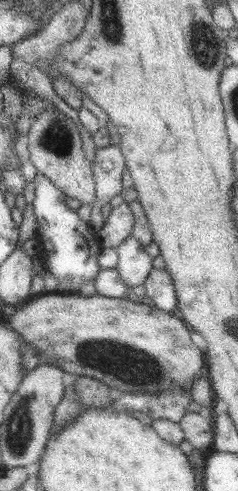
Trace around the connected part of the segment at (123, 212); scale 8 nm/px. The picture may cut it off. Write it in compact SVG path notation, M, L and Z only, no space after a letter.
M126 202L112 208L103 227L97 231L99 245L103 248L116 248L132 235L134 215Z

